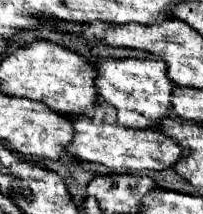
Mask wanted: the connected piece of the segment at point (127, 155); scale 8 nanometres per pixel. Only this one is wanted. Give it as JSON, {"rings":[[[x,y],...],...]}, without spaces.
{"rings":[[[97,103],[93,117],[83,115],[67,115],[71,121],[75,135],[73,141],[65,147],[67,155],[75,157],[77,161],[91,161],[101,163],[117,173],[141,173],[143,169],[169,169],[181,155],[183,149],[177,141],[163,137],[159,131],[151,129],[127,129],[117,125],[115,107],[109,103]]]}

